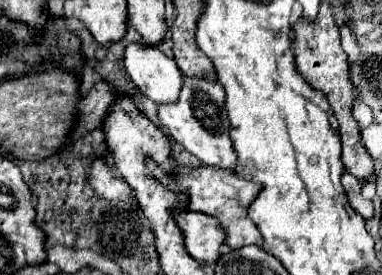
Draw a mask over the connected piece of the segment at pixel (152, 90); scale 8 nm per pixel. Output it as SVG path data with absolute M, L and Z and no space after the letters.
M130 42L124 48L124 66L132 82L152 102L174 102L180 90L182 72L174 58L166 56L160 46Z

